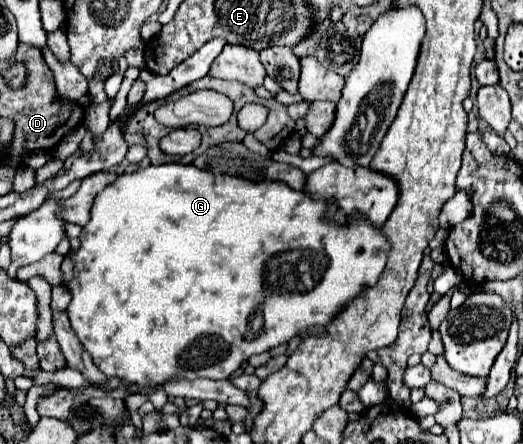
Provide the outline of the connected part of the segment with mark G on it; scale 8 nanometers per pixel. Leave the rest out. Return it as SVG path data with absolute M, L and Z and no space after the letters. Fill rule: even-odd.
M175 161L165 165L149 165L147 169L137 169L133 173L123 173L95 197L91 219L79 235L79 249L69 251L61 263L63 285L71 293L71 301L65 309L71 329L75 331L79 343L91 355L99 371L107 377L121 379L125 385L155 387L173 379L227 379L251 355L269 351L289 341L297 333L305 333L313 327L327 327L331 315L341 311L341 307L345 307L349 299L355 299L365 287L377 283L387 263L389 243L385 235L381 235L381 229L375 229L361 217L343 227L331 225L327 221L327 215L333 215L335 209L337 207L333 201L313 201L303 191L293 191L277 181L253 183L241 177L213 175L193 165L181 165Z

